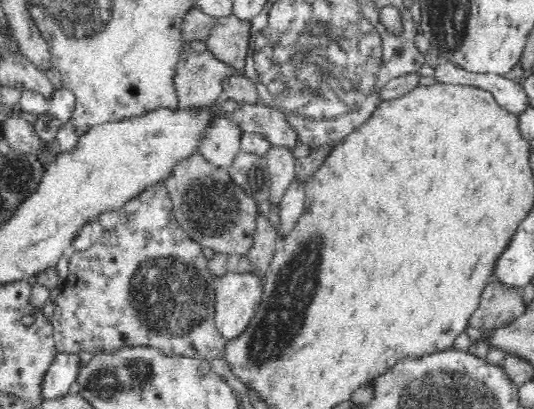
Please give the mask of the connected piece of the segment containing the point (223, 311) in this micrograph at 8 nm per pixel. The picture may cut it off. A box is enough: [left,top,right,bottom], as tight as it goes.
[214,273,263,342]

